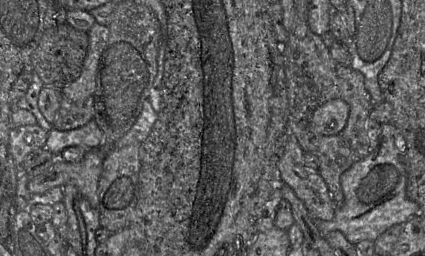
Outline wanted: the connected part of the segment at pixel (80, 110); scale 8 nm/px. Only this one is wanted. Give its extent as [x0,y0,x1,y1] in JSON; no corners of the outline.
[53,22,109,131]

